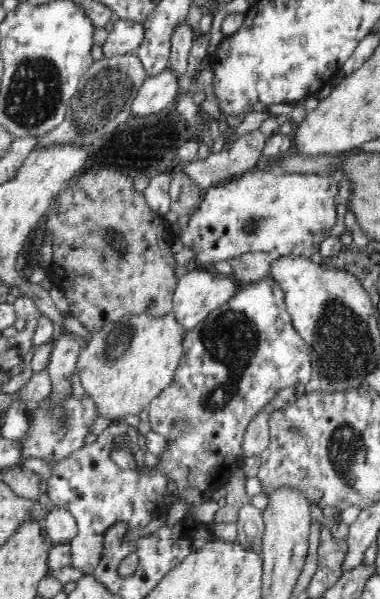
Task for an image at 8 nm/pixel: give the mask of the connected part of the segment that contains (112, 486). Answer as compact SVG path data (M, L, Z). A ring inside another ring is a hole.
M120 419L104 429L94 443L85 444L68 459L53 465L52 474L47 478L47 494L56 506L70 511L72 517L76 518L78 533L70 541L70 565L82 569L83 575L92 574L103 558L102 538L114 523L125 523L130 528L144 527L167 512L170 505L166 495L169 479L163 473L147 468L143 463L144 454L136 428ZM116 435L130 437L128 446L135 457L135 469L125 470L112 460L112 440Z

